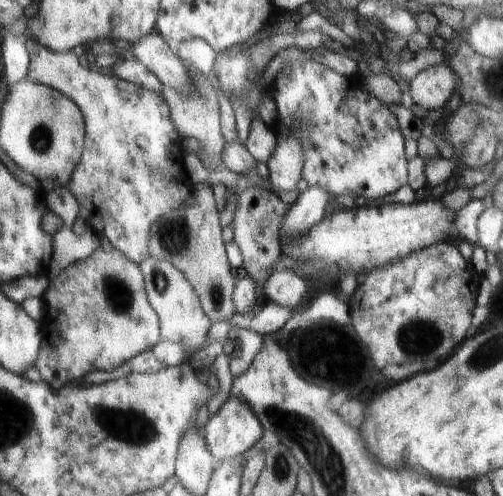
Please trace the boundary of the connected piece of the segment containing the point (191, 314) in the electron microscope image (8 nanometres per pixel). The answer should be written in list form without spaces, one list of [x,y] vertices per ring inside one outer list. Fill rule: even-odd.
[[[154,256],[140,262],[139,267],[145,273],[149,302],[153,304],[154,311],[157,311],[160,316],[162,340],[186,345],[190,354],[185,362],[192,363],[192,354],[206,347],[206,335],[211,320],[201,306],[198,289],[193,283],[192,276],[187,276],[168,260],[161,260]]]

